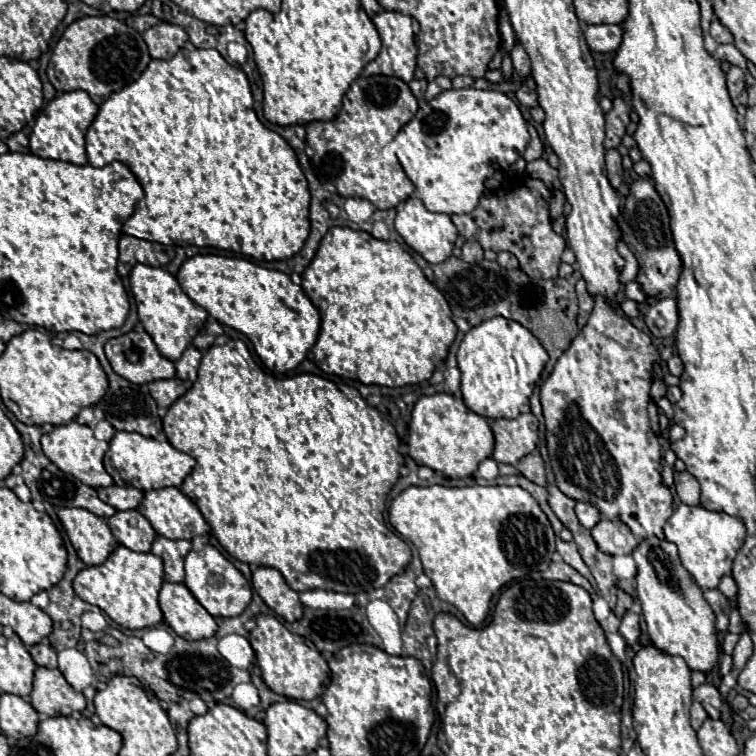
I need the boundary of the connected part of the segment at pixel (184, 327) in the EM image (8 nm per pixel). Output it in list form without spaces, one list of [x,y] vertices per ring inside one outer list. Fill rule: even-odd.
[[[136,264],[130,274],[130,288],[138,306],[138,318],[144,330],[152,336],[160,354],[172,362],[178,360],[180,354],[192,344],[192,338],[198,334],[198,330],[206,324],[208,312],[196,306],[196,302],[192,302],[180,288],[176,276],[164,268]]]

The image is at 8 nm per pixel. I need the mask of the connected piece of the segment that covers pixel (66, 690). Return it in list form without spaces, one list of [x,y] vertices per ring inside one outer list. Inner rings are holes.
[[[38,668],[34,674],[32,706],[46,716],[74,716],[86,708],[82,692],[72,690],[58,668]]]

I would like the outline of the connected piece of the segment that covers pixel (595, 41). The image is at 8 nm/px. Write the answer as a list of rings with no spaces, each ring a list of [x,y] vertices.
[[[600,24],[600,26],[588,26],[584,36],[592,50],[596,52],[612,52],[618,50],[622,42],[622,26],[616,24]]]

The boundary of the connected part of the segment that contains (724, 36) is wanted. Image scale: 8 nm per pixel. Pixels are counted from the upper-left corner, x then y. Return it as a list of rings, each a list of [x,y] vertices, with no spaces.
[[[712,20],[710,34],[712,34],[712,38],[714,38],[716,42],[720,42],[720,44],[732,44],[732,42],[734,42],[732,32],[730,32],[720,20]]]

